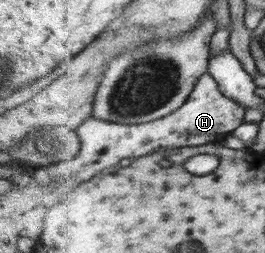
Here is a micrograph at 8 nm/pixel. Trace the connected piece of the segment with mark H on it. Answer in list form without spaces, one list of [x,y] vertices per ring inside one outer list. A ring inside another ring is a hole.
[[[205,74],[194,93],[182,108],[174,114],[145,124],[116,124],[92,116],[77,133],[82,141],[82,150],[76,165],[64,165],[58,169],[61,176],[75,177],[78,182],[88,182],[102,171],[119,165],[122,158],[137,159],[161,148],[202,146],[220,142],[226,135],[235,134],[246,118],[245,104],[226,97],[219,82],[212,74]]]

